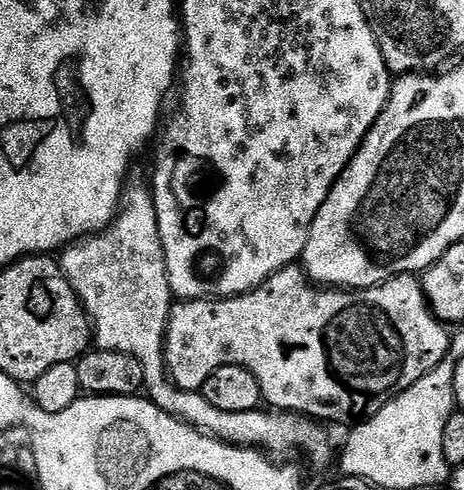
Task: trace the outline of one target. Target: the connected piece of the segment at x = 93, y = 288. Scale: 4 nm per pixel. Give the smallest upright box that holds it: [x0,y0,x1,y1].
[59,182,335,466]

